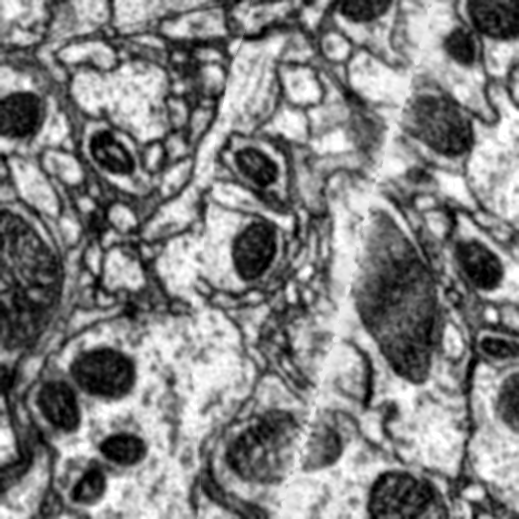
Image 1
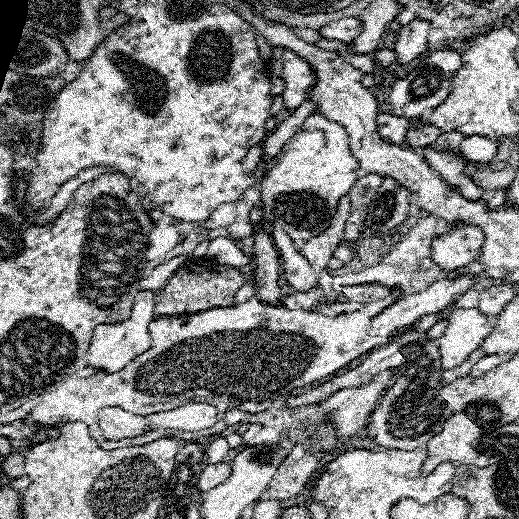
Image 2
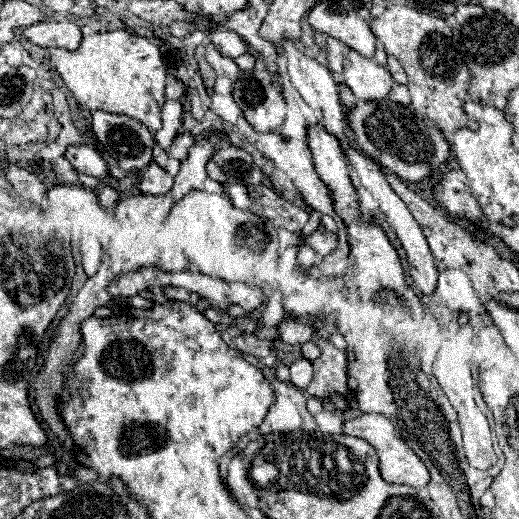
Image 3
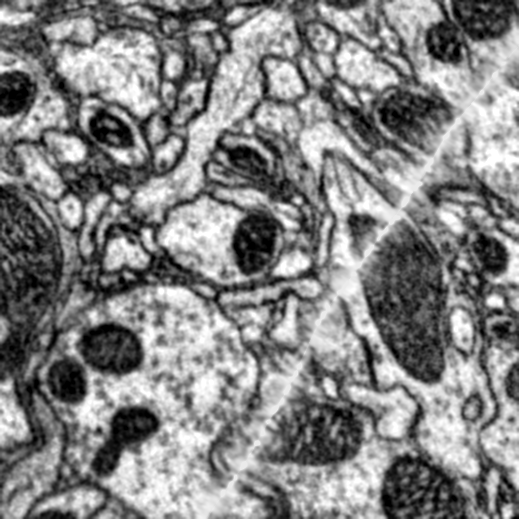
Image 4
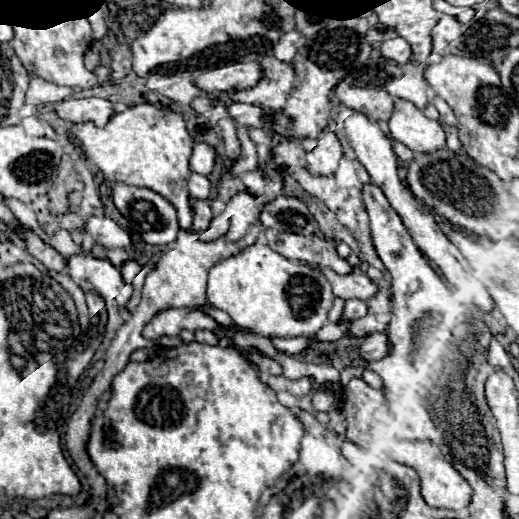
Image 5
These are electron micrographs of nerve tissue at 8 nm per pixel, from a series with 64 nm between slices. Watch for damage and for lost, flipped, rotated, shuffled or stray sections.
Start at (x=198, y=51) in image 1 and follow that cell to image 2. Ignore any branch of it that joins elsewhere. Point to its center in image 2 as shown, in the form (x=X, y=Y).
(x=516, y=193)

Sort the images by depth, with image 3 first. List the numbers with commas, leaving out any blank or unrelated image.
3, 5, 2, 4, 1

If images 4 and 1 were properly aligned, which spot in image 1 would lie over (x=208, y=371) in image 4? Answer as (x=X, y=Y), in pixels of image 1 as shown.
(x=204, y=373)

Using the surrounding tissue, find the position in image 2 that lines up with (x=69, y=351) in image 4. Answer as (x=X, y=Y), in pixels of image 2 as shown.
(x=214, y=11)

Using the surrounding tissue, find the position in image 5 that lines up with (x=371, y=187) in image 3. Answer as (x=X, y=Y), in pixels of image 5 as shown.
(x=422, y=236)

